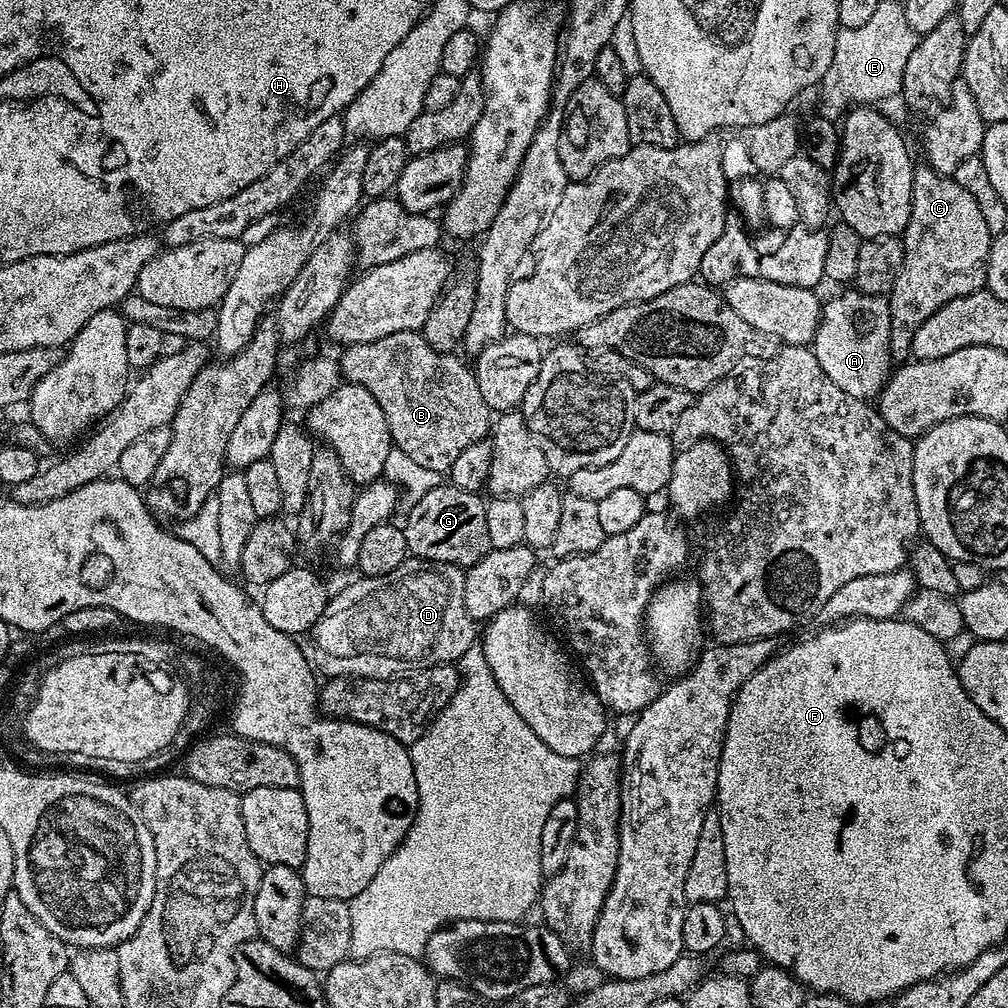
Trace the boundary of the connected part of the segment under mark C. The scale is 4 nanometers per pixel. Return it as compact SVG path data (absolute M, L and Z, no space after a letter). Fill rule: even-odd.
M926 162L913 167L912 169L912 209L910 210L910 218L908 225L905 226L902 239L904 242L904 261L902 262L902 270L898 274L898 278L894 282L891 292L888 293L888 305L890 306L890 350L892 351L893 361L904 362L909 359L912 350L912 339L918 330L918 326L922 326L922 322L926 322L926 318L930 318L930 314L934 314L934 310L938 310L942 306L946 306L946 302L950 302L954 298L962 298L966 294L974 294L981 291L988 282L988 259L990 258L990 246L994 233L990 230L990 226L986 226L986 218L982 218L982 210L978 210L978 202L974 202L974 198L966 190L962 190L962 186L958 186L958 182L953 180L951 175L943 172L935 172Z

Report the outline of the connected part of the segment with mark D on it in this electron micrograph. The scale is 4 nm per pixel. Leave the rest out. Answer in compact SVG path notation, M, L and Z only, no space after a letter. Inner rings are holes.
M409 558L398 570L390 570L390 574L356 578L353 584L346 585L329 599L328 609L310 630L312 648L316 651L315 667L328 678L365 676L389 680L391 676L417 672L435 664L458 662L478 640L477 621L466 610L464 573L465 569L457 564Z

